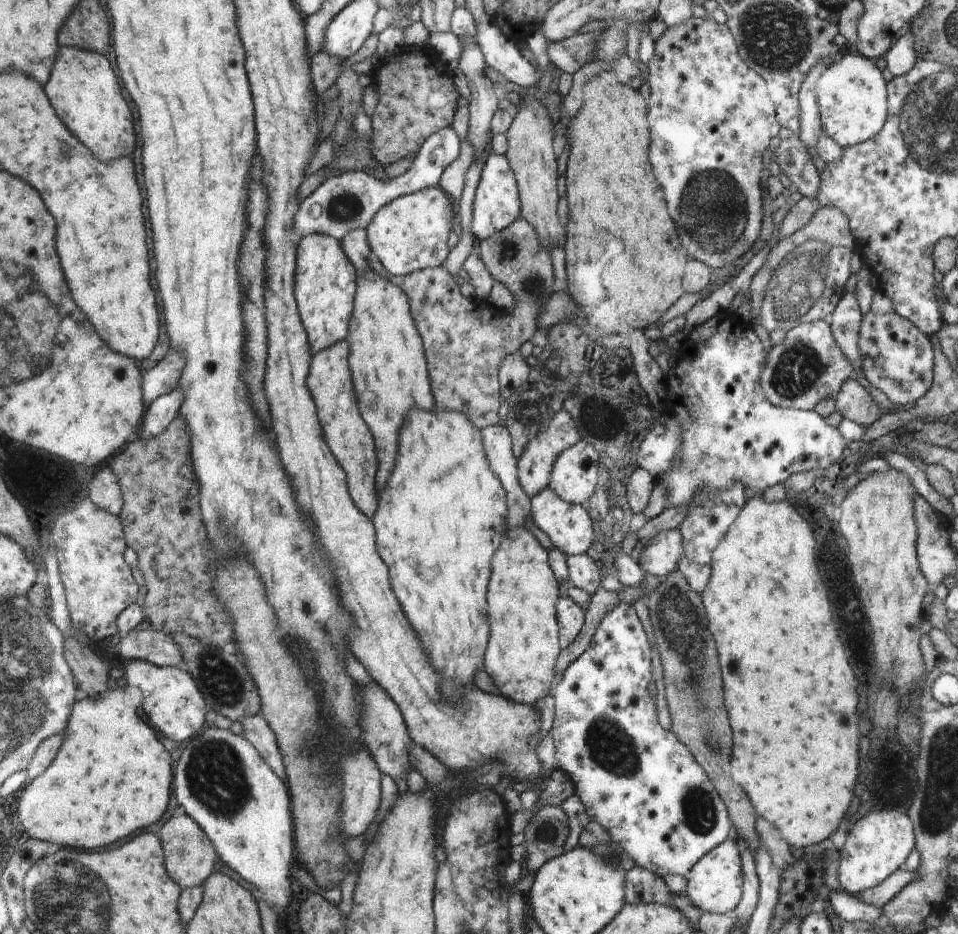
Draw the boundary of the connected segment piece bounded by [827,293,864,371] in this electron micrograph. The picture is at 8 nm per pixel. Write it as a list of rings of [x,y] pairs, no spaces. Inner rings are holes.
[[[844,293],[827,318],[830,335],[852,363],[854,371],[861,370],[859,337],[863,318],[855,293]]]

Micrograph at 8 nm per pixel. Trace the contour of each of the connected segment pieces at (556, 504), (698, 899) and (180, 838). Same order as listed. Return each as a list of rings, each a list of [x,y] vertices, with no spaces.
[[[552,489],[541,490],[531,499],[531,516],[535,525],[550,538],[550,542],[566,556],[583,555],[594,542],[593,524],[582,505],[567,503]]]
[[[730,836],[728,840],[718,845],[712,852],[706,853],[688,872],[685,876],[687,882],[685,894],[704,913],[721,915],[732,912],[740,904],[744,889],[742,864],[740,844]]]
[[[189,812],[169,819],[161,830],[161,839],[165,845],[170,876],[184,889],[204,885],[218,871],[219,850],[210,835]]]

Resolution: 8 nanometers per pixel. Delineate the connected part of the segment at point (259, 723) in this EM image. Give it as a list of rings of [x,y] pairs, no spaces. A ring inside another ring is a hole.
[[[252,716],[252,718],[243,719],[242,723],[244,727],[242,736],[249,739],[260,754],[266,754],[266,762],[270,762],[270,766],[274,766],[274,770],[278,770],[278,774],[284,774],[282,756],[280,756],[276,738],[274,738],[272,730],[268,728],[266,720],[262,716]]]

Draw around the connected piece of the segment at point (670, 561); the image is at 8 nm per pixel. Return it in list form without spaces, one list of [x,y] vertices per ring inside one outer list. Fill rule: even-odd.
[[[679,528],[658,533],[643,548],[641,568],[647,573],[668,576],[678,570],[684,554],[684,536]]]

